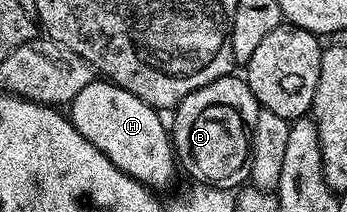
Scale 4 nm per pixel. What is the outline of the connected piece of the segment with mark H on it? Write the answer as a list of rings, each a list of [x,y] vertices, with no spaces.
[[[89,82],[69,103],[68,117],[93,146],[100,148],[100,152],[116,164],[116,168],[143,186],[159,188],[173,180],[176,155],[167,123],[166,126],[162,123],[163,115],[159,111],[132,96],[132,92],[120,88],[115,82]]]

